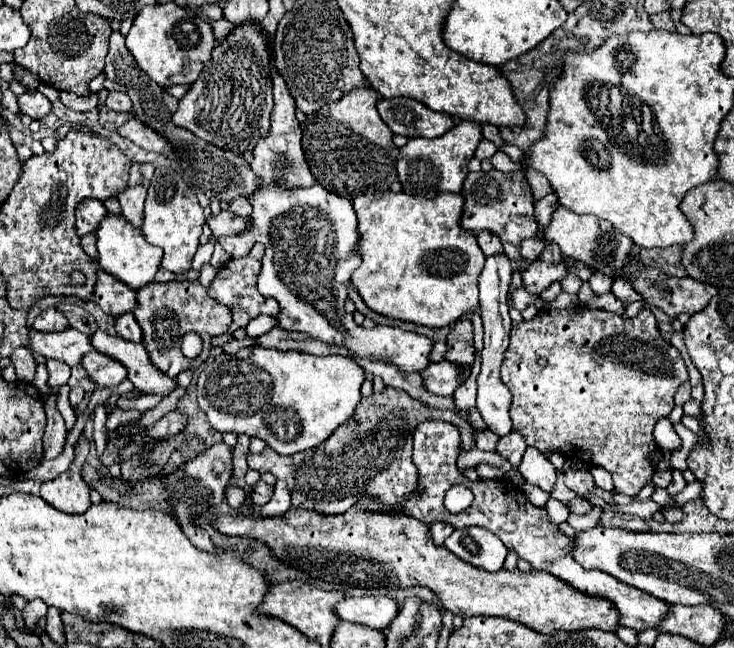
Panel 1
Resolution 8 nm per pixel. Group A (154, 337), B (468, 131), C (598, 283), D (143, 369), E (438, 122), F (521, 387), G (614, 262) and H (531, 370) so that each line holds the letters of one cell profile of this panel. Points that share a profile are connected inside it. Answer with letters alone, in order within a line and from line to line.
A
B
C
D
E
F H
G

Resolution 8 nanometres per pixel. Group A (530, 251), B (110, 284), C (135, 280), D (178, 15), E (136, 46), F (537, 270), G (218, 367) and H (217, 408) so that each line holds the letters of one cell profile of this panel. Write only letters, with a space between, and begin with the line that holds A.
A
B
C
D E
F
G H

